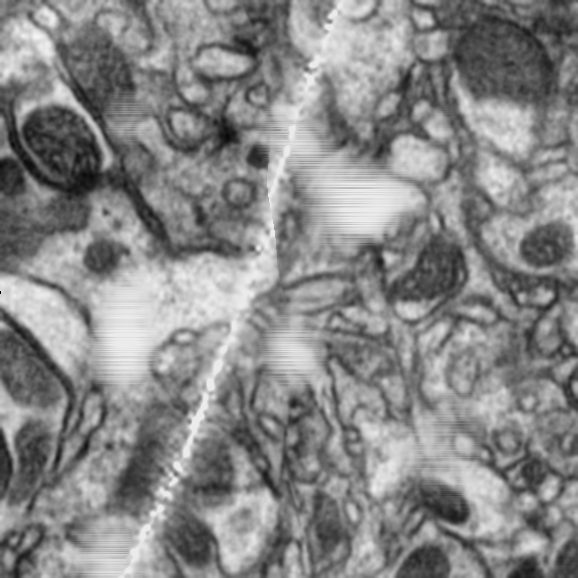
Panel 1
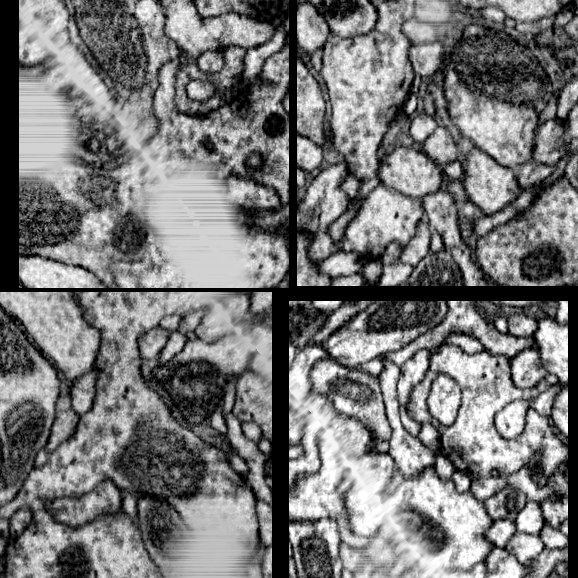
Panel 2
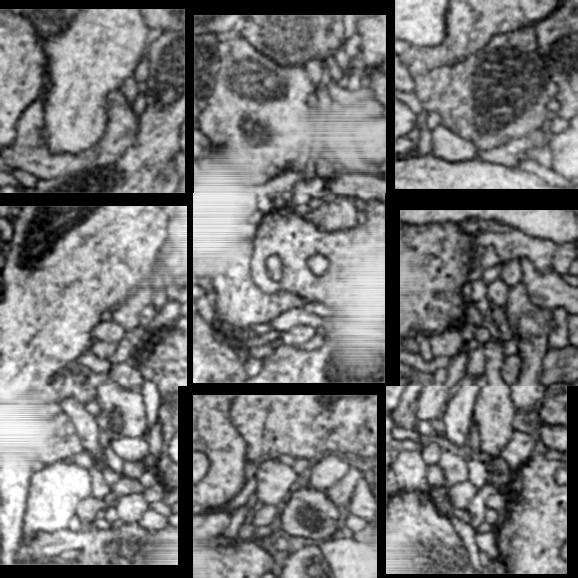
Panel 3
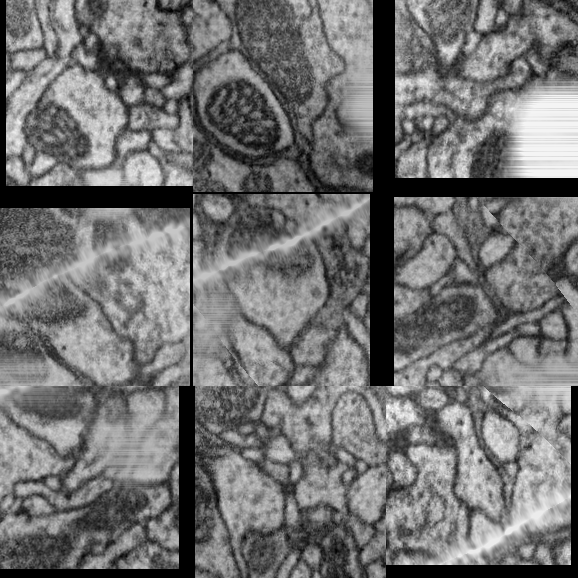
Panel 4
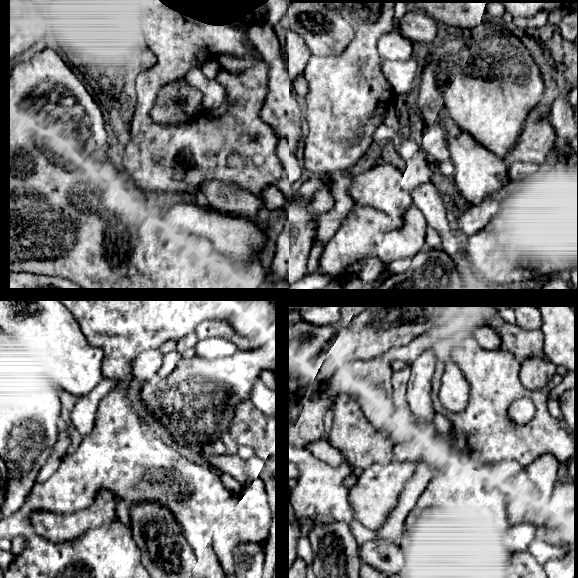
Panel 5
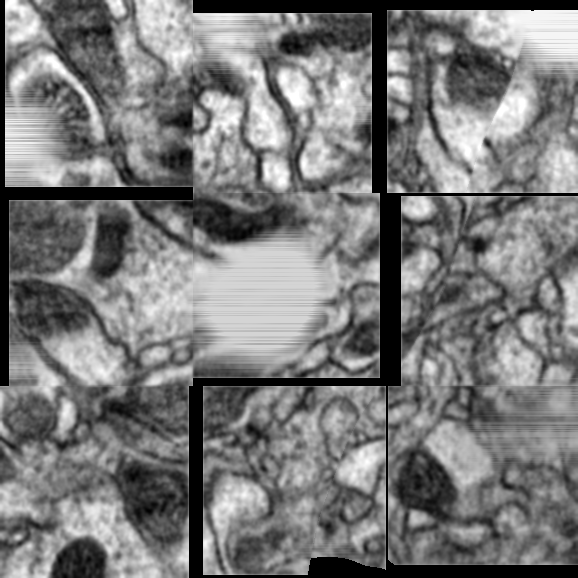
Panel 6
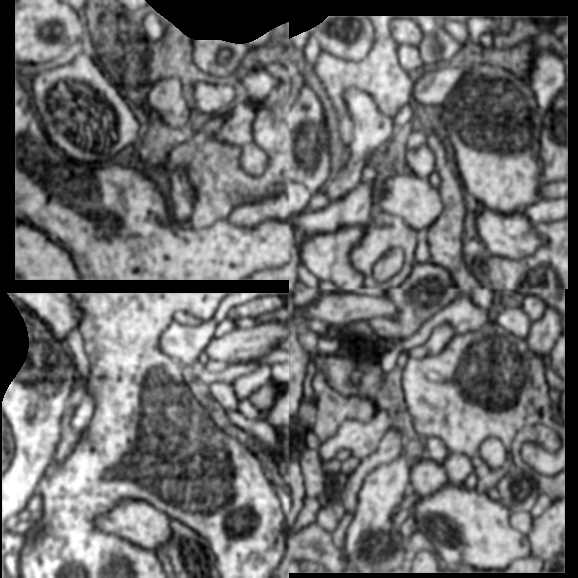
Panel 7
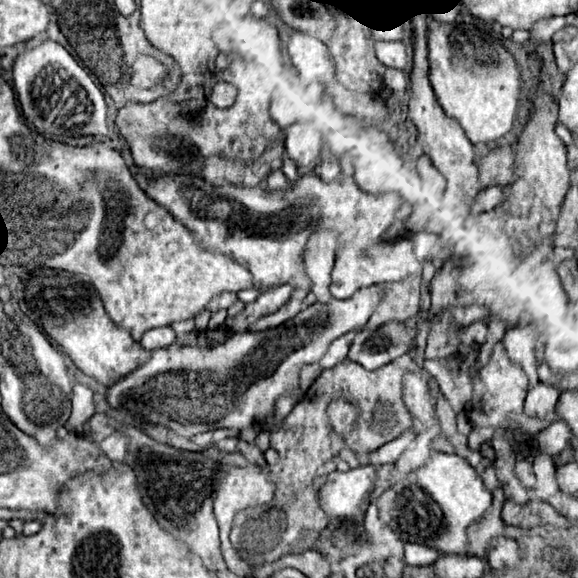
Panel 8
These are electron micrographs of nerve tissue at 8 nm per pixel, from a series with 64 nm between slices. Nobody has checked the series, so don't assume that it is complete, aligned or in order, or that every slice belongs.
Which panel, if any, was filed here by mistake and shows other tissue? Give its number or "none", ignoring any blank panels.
3

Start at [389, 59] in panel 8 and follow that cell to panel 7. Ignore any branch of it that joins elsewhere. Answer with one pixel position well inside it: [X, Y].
[435, 89]

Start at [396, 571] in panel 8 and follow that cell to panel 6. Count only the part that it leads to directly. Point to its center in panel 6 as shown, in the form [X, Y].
[398, 522]

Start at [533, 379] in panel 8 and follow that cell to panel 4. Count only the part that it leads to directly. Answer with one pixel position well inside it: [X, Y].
[526, 350]

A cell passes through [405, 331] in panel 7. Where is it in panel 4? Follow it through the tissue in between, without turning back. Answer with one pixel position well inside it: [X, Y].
[460, 309]

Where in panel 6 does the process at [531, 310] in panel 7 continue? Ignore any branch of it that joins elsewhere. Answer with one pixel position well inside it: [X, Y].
[548, 296]

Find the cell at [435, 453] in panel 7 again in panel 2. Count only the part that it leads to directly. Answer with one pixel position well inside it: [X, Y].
[428, 436]

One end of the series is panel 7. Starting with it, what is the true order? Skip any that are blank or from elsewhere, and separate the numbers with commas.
7, 1, 2, 5, 4, 6, 8

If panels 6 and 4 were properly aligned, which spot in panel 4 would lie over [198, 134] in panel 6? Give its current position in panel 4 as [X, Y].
[407, 488]

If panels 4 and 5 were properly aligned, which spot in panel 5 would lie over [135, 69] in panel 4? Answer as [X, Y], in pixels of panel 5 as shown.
[494, 455]

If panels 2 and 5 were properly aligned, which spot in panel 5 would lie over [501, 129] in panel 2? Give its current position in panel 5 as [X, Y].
[495, 122]

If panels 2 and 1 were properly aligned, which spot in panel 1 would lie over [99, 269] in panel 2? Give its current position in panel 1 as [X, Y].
[73, 288]

